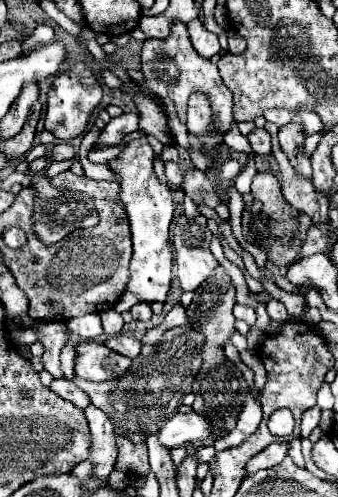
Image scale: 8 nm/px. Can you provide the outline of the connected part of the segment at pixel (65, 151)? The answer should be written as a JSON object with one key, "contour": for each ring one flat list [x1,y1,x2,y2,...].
{"contour":[[67,143,55,145,55,147,49,151,49,155,47,155,49,161,67,161,67,159,73,159,73,157,75,157,75,151,73,151,73,147,67,145]]}

